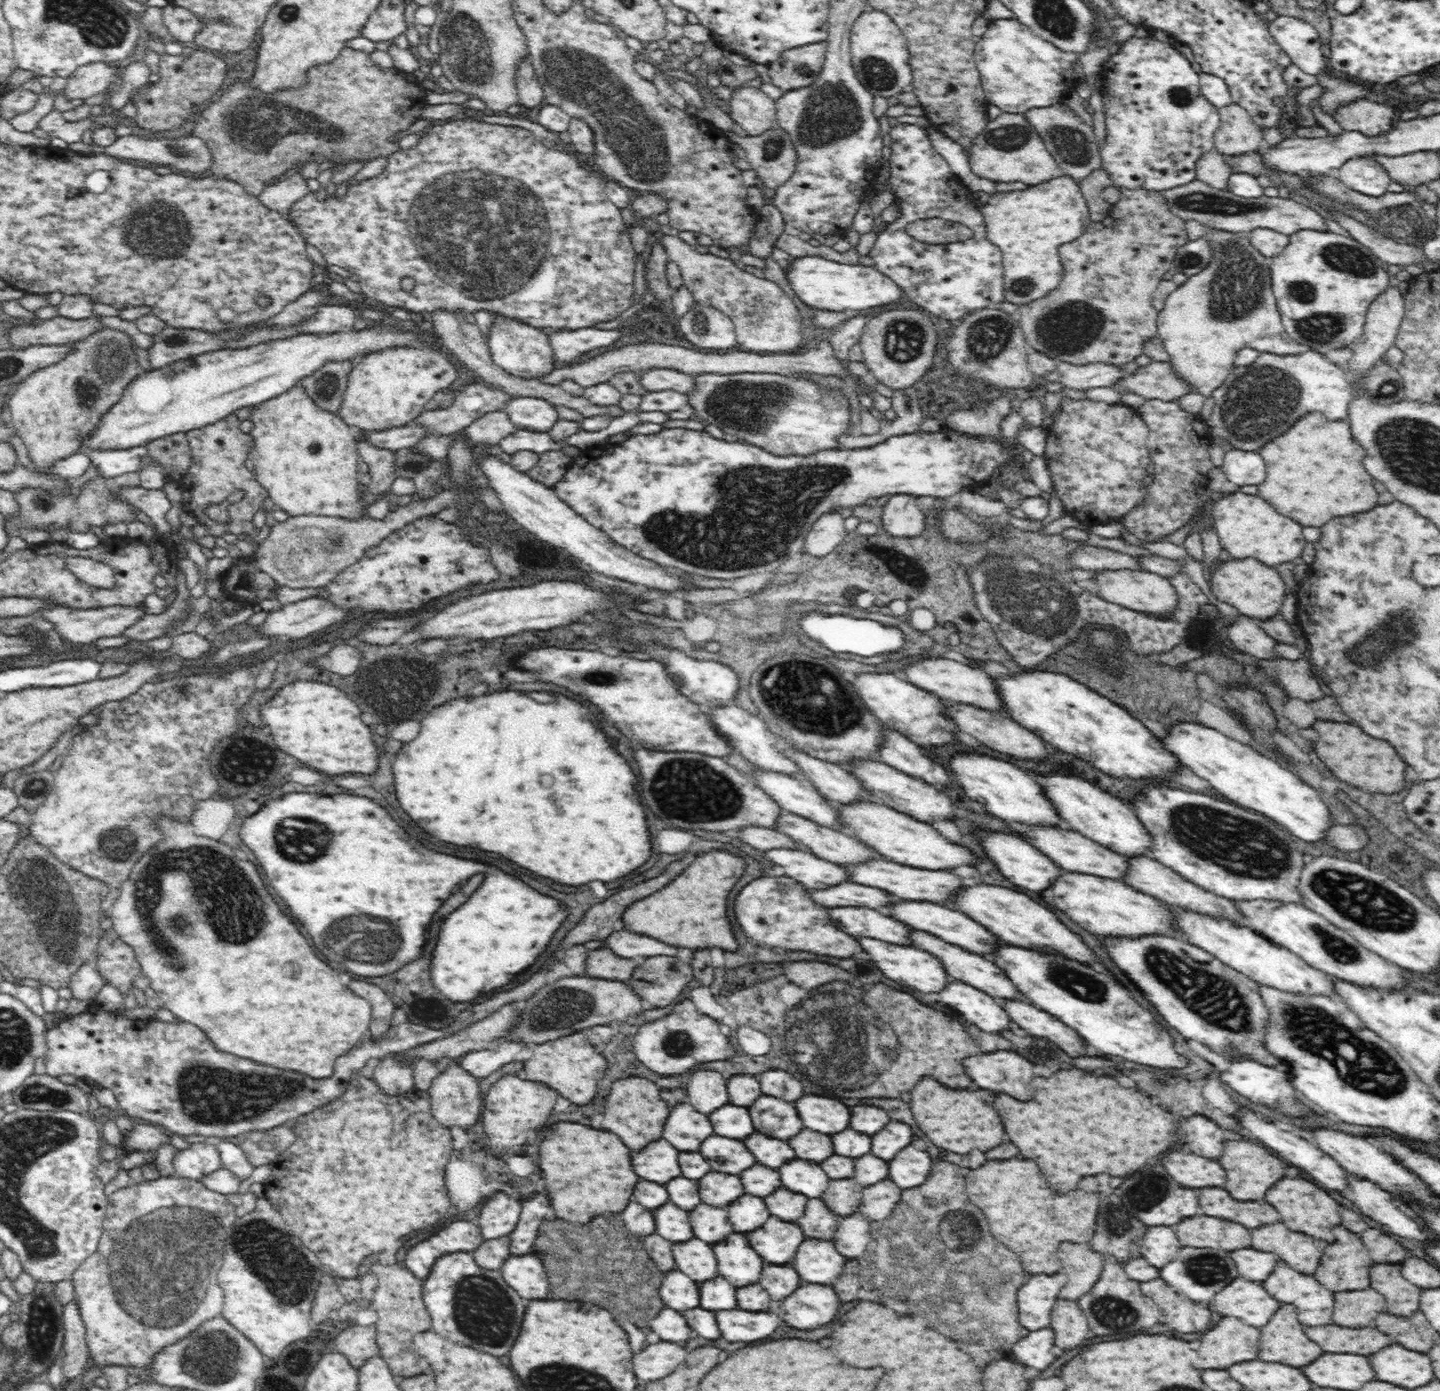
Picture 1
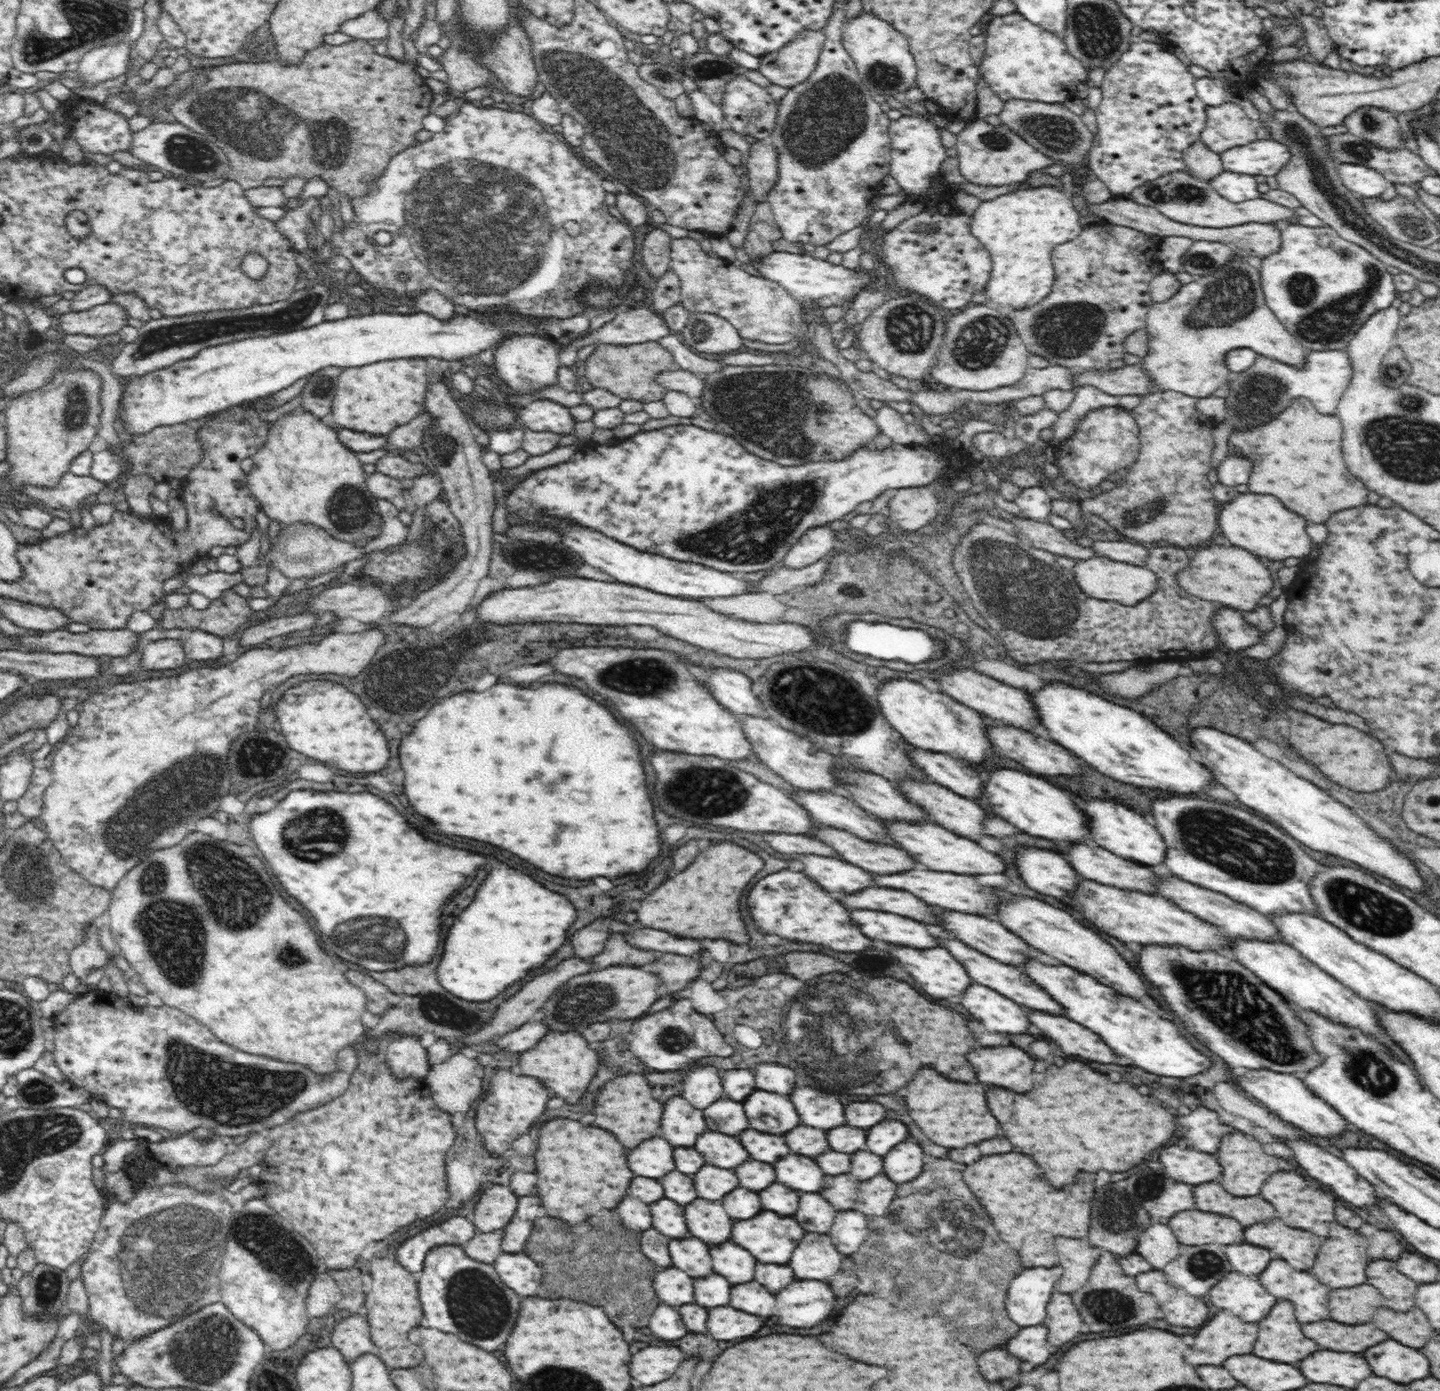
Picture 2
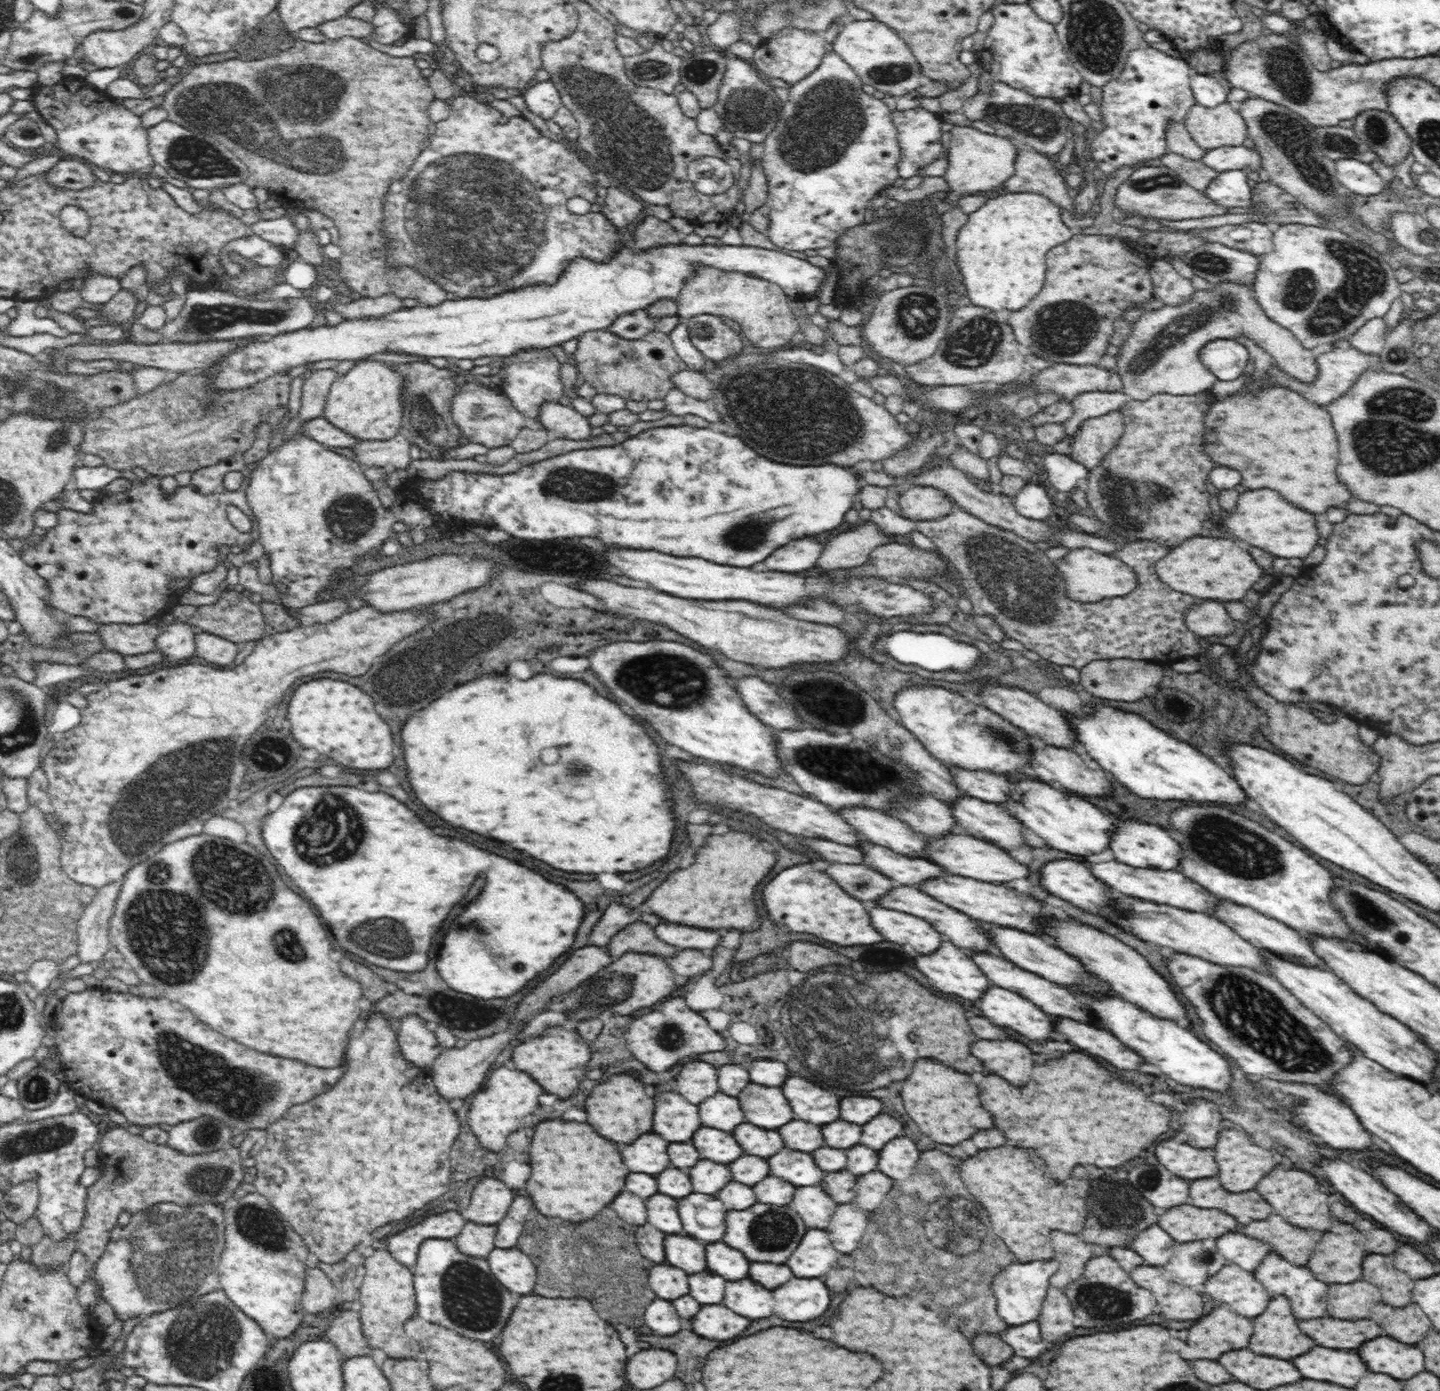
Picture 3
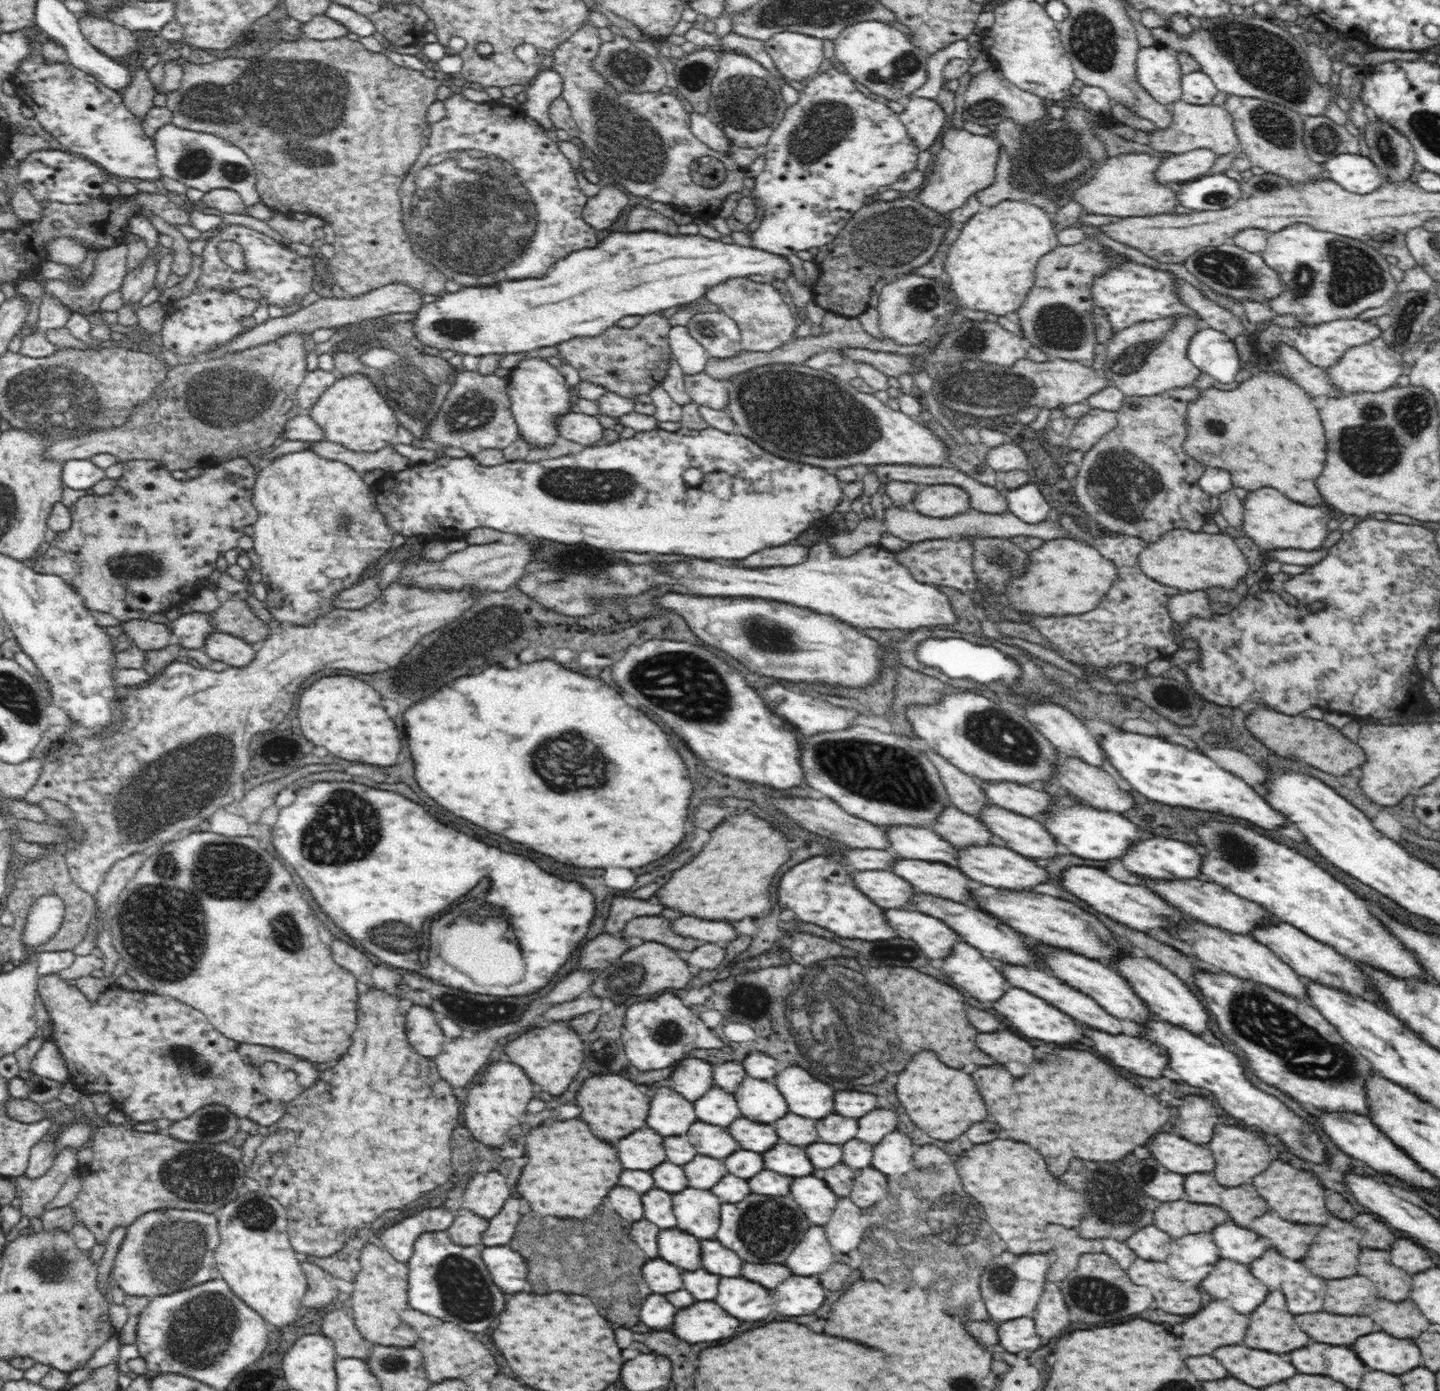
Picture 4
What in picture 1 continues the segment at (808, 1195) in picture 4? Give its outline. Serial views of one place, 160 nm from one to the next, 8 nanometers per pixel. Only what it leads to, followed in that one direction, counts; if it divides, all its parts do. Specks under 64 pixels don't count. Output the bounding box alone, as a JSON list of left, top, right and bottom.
[798,1198,838,1240]

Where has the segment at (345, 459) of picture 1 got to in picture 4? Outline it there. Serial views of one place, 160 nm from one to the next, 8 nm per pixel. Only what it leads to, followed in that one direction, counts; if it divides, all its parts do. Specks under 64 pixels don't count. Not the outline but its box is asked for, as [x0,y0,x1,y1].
[251,450,394,625]

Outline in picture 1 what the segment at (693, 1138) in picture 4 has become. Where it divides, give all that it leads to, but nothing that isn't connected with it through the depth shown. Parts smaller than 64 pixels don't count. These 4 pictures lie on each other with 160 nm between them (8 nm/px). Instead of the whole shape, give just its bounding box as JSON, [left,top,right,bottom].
[700,1136,756,1174]

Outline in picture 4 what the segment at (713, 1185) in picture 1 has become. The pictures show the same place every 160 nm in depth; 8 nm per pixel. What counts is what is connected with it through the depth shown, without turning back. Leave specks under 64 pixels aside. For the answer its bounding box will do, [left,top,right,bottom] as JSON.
[683,1154,728,1190]

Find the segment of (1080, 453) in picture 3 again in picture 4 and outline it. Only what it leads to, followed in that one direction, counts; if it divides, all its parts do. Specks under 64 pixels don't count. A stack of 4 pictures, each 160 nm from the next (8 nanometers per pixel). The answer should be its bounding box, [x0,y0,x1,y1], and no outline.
[1067,408,1117,451]

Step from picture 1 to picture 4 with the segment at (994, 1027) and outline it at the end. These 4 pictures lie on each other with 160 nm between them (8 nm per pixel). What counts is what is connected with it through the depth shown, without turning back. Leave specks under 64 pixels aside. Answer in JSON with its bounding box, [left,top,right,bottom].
[994,988,1082,1042]

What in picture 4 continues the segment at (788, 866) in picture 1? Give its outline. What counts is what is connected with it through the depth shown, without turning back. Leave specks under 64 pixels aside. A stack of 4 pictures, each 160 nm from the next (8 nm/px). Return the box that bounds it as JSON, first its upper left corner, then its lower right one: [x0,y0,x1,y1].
[852,871,914,908]

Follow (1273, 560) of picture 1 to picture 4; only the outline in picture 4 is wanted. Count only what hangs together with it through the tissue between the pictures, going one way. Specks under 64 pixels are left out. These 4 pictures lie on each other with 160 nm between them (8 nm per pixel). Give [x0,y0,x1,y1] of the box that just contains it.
[1242,488,1330,550]

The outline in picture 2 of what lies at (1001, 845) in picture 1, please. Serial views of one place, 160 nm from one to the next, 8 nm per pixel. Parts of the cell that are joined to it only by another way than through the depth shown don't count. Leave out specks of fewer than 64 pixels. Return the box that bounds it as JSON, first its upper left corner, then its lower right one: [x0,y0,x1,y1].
[1016,848,1078,898]

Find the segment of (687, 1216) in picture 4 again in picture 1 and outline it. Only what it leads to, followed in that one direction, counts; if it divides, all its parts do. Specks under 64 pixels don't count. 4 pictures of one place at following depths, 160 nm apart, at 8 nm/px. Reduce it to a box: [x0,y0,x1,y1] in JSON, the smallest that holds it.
[688,1204,734,1242]

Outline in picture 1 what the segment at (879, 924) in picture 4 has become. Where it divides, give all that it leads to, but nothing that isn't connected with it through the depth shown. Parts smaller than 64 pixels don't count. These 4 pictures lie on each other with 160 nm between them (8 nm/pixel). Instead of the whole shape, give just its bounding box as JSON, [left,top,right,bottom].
[734,876,858,958]

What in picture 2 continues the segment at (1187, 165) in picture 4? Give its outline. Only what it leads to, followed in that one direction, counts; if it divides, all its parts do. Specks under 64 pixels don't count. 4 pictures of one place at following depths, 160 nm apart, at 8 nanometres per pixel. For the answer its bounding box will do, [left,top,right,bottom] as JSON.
[1218,139,1290,176]

